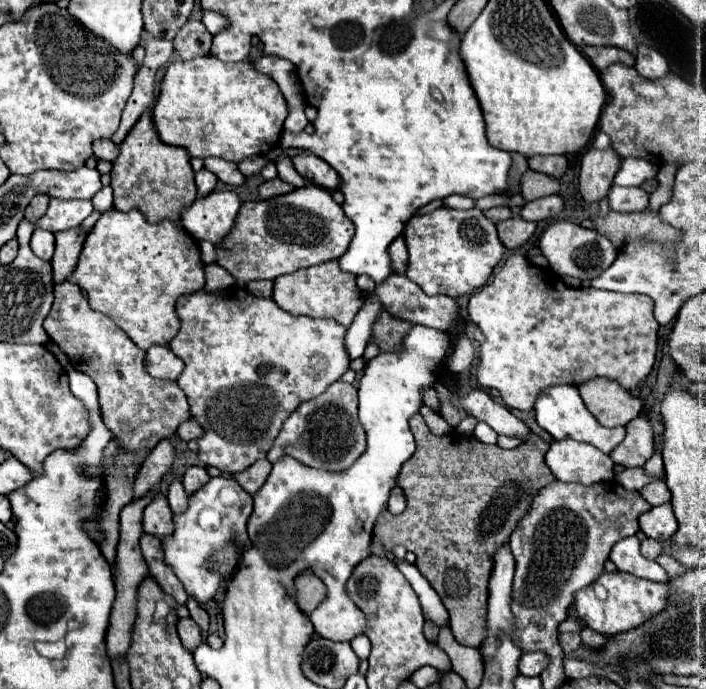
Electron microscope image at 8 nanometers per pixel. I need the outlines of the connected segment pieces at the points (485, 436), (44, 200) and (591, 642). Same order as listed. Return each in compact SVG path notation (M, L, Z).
M482 422L476 424L474 436L476 436L480 442L486 442L486 444L496 444L496 438L498 438L498 434L496 434L488 424L482 424Z
M38 194L38 196L34 196L32 202L30 202L28 208L26 208L26 218L32 220L32 222L36 222L36 220L46 212L48 202L50 202L48 194Z
M584 626L584 628L582 628L580 636L582 636L582 644L584 644L584 646L588 646L588 648L600 648L600 646L602 646L602 642L606 642L606 640L608 640L604 634L594 632L594 630L592 630L592 628L588 628L588 626Z

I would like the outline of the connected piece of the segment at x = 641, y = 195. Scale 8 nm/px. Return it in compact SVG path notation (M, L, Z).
M612 186L608 192L608 202L616 212L640 212L648 208L648 192L642 188Z

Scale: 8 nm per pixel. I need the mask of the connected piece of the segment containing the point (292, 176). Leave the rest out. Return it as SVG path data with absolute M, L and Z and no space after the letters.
M290 156L280 158L280 160L276 162L276 168L278 168L278 178L280 178L280 180L292 184L294 188L302 188L302 186L304 186L304 180L302 180L302 176L294 170Z

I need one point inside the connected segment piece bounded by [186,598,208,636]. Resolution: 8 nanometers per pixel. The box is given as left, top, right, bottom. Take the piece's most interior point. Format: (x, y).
(198, 614)

